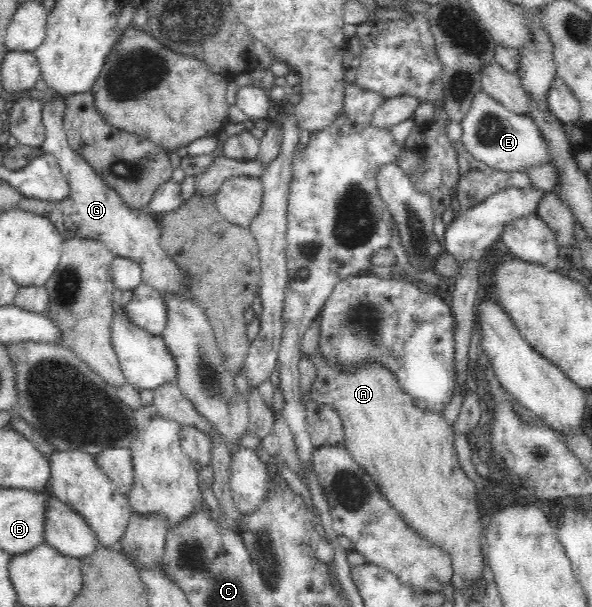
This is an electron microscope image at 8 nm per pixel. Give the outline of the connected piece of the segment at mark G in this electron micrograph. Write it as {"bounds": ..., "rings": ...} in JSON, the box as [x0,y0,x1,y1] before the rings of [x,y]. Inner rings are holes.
{"bounds":[18,95,189,297],"rings":[[[55,95],[54,98],[41,99],[42,125],[45,129],[44,153],[55,156],[63,176],[69,182],[70,196],[63,201],[43,201],[37,198],[23,198],[18,205],[23,211],[47,216],[64,240],[73,238],[96,238],[114,257],[126,257],[139,264],[142,269],[142,283],[154,287],[160,293],[183,293],[189,297],[189,289],[183,284],[183,270],[167,256],[159,245],[161,228],[157,216],[142,208],[129,207],[89,165],[89,162],[68,144],[63,121],[66,114],[66,98]]]}

